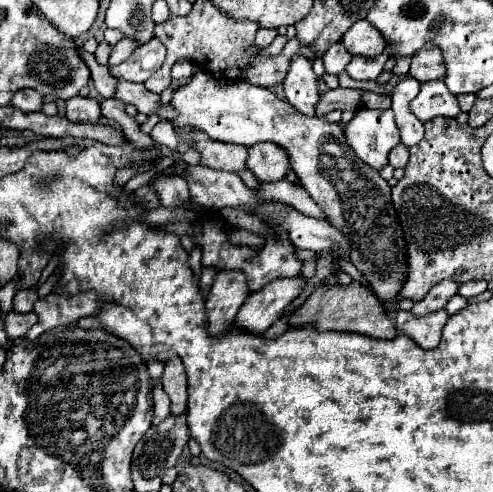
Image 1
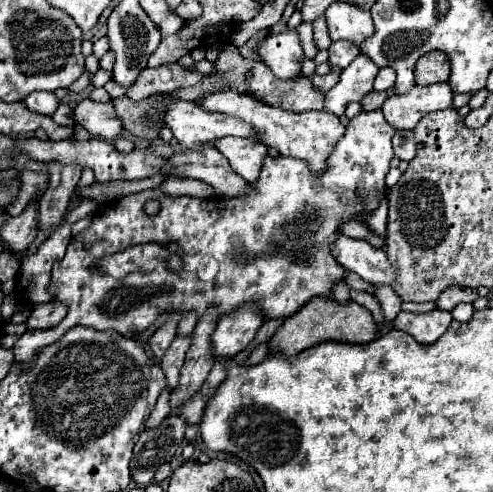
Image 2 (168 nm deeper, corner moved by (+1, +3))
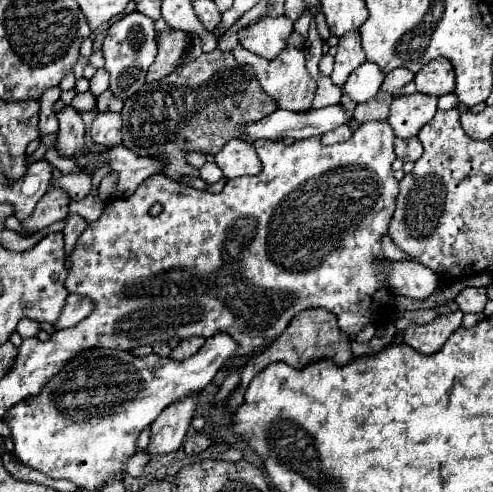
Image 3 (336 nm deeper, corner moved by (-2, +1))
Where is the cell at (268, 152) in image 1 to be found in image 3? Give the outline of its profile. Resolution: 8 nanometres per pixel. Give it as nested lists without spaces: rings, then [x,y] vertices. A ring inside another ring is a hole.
[[[231,139],[229,143],[225,143],[225,147],[215,155],[215,163],[223,169],[227,179],[257,175],[261,171],[261,161],[253,143],[243,139]]]

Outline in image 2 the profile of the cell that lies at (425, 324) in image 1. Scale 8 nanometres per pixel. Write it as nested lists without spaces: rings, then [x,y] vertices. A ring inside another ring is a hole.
[[[434,309],[428,313],[406,313],[406,311],[402,311],[394,321],[396,329],[412,335],[422,345],[436,343],[446,333],[450,323],[452,323],[452,313],[442,311],[442,309]]]

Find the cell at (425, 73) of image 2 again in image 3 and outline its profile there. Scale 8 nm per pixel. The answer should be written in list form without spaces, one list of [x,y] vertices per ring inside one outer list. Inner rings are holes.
[[[433,59],[421,71],[415,73],[415,85],[419,93],[429,95],[445,95],[455,89],[455,73],[449,59]]]

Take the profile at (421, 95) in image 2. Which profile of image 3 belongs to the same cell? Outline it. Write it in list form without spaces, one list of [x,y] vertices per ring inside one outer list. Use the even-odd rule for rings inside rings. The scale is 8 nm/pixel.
[[[399,95],[393,97],[393,103],[389,107],[389,125],[393,127],[395,135],[401,139],[415,137],[419,129],[433,119],[437,113],[437,99],[435,95]]]

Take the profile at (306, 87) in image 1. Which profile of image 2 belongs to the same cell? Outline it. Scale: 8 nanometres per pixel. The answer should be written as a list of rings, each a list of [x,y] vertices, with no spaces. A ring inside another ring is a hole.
[[[286,27],[280,33],[268,33],[256,47],[256,51],[260,53],[260,59],[264,65],[270,67],[270,71],[282,79],[282,81],[290,81],[296,79],[300,75],[300,67],[302,67],[302,45],[300,45],[300,37],[296,29]]]

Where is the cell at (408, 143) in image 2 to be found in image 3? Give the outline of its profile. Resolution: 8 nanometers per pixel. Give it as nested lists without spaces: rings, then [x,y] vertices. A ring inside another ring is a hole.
[[[417,137],[395,139],[395,153],[403,161],[417,161],[423,155],[423,147],[421,147]]]

